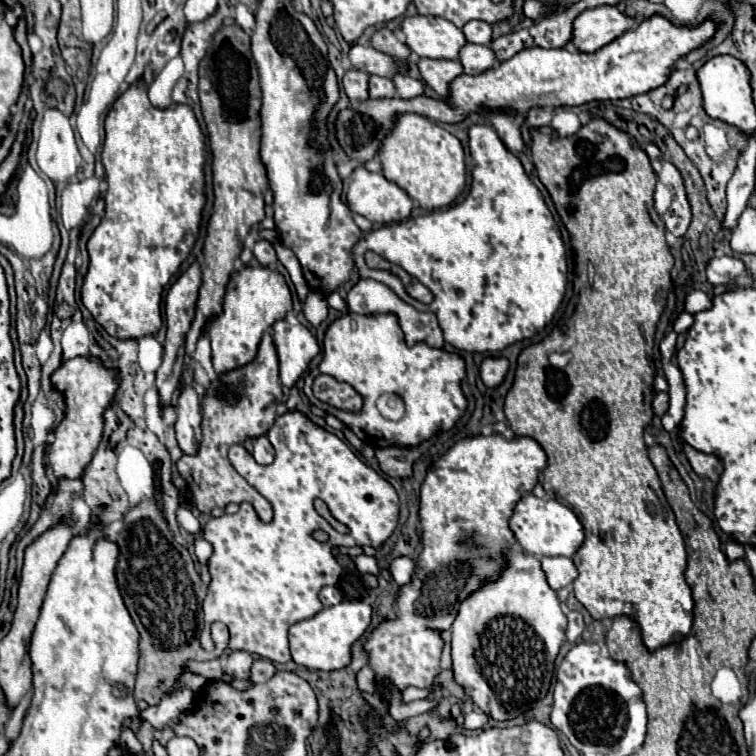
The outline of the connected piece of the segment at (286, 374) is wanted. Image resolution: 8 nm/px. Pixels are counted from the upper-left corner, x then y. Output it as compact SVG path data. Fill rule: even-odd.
M282 320L272 326L274 346L280 362L280 380L284 386L294 386L300 374L306 370L310 360L320 352L316 338L304 324L292 326Z

